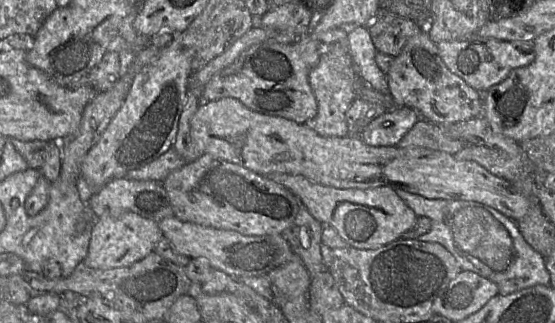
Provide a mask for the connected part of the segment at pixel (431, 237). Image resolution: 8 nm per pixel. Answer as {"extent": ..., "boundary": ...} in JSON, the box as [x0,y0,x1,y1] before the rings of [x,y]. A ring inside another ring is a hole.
{"extent":[394,189,527,272],"boundary":[[[394,189],[396,194],[413,210],[418,217],[427,217],[431,221],[430,230],[416,239],[425,242],[435,242],[446,248],[457,260],[463,271],[475,272],[475,267],[496,267],[504,269],[511,262],[522,260],[526,252],[527,242],[517,227],[517,223],[499,211],[474,201],[427,199],[420,195],[408,193],[402,189]]]}

